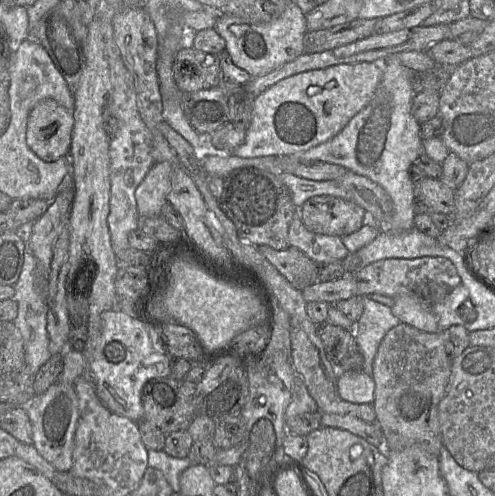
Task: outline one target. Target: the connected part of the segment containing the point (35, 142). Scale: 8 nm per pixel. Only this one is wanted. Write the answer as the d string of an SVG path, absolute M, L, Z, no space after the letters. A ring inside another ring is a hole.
M43 99L29 114L27 145L41 160L55 162L68 155L73 126L72 111L53 99Z

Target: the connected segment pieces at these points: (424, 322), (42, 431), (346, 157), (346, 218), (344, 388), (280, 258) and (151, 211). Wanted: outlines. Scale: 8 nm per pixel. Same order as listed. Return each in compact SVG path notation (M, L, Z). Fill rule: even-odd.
M402 294L394 297L391 310L402 323L425 332L439 332L438 319L432 305L418 295Z
M59 381L44 393L35 395L25 407L32 426L32 445L38 453L60 472L72 469L74 438L79 417L78 398L74 385Z
M396 55L374 62L380 63L383 74L373 97L333 138L308 150L288 155L241 158L233 154L205 155L200 152L202 168L209 175L225 178L233 170L242 167L255 167L280 175L292 172L301 163L322 161L341 165L378 183L390 195L394 206L393 215L388 221L376 223L381 232L414 228L416 188L409 176L409 168L423 153L420 124L411 114L412 99L415 96L411 75L417 71L403 66Z
M331 195L307 199L299 215L310 231L341 238L357 231L367 220L367 212L353 200Z
M363 370L339 371L337 379L339 396L356 404L373 404L375 382Z
M267 245L257 248L295 289L302 291L318 281L320 266L299 249L276 250Z
M170 162L155 163L135 191L135 199L139 216L155 217L167 202L171 190Z

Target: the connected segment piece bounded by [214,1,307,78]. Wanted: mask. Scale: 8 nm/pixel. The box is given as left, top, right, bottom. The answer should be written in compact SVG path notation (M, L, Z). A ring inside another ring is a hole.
M291 1L284 12L273 21L249 24L239 17L223 14L218 17L214 28L225 40L225 50L231 56L233 63L247 71L252 78L266 75L305 53L304 36L307 32L307 19L294 1ZM231 25L240 25L241 37L236 37L230 31Z

